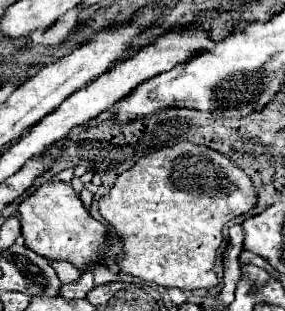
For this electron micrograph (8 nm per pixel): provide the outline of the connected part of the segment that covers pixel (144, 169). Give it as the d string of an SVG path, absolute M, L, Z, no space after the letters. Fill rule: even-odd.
M183 141L183 143L177 143L173 147L163 147L163 149L155 151L155 153L149 153L149 155L141 157L131 169L121 173L117 177L115 185L111 187L111 191L99 199L99 213L111 225L111 229L117 235L117 239L121 241L121 251L117 255L117 263L119 263L123 273L129 273L133 277L139 277L143 281L157 283L157 285L163 285L163 287L177 287L181 291L195 291L195 289L209 289L209 287L215 287L219 283L217 275L213 273L213 265L215 265L215 259L217 259L217 249L219 249L219 245L223 241L221 229L233 217L243 215L251 207L255 207L255 203L257 203L257 193L255 193L255 187L253 187L251 179L241 169L237 169L225 155L221 155L221 153L217 153L217 151L213 151L213 149L205 147L205 145L193 145L193 143L185 143Z

